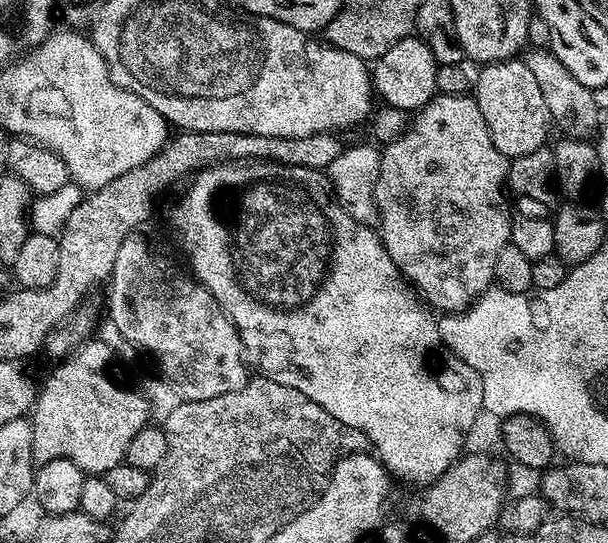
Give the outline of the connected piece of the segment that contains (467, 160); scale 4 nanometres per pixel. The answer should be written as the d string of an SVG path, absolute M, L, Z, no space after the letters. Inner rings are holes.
M441 94L435 95L423 108L413 113L412 119L407 123L403 132L396 139L389 141L381 149L382 157L378 167L378 177L374 187L374 204L378 208L377 231L382 238L382 245L388 250L392 262L402 271L403 276L414 285L415 292L426 301L431 309L442 314L457 314L470 307L487 288L494 284L494 271L496 270L496 257L506 244L510 243L510 221L512 211L506 205L508 185L506 175L510 169L510 160L492 142L492 134L484 122L484 114L480 114L480 106L473 95L467 94Z

